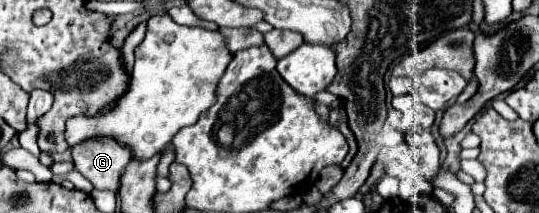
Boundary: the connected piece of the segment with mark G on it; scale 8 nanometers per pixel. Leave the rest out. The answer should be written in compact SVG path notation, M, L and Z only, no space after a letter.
M111 139L83 141L73 147L75 169L93 183L95 189L119 191L119 179L131 159L131 151Z

